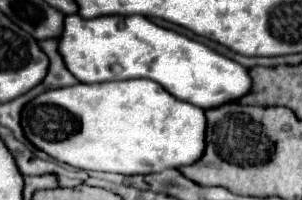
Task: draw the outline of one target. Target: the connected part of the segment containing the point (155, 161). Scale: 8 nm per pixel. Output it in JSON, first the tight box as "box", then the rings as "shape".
{"box":[22,79,206,175],"shape":[[[150,79],[50,89],[24,107],[22,129],[32,145],[62,163],[122,175],[148,175],[192,165],[206,145],[204,109],[172,97]]]}

